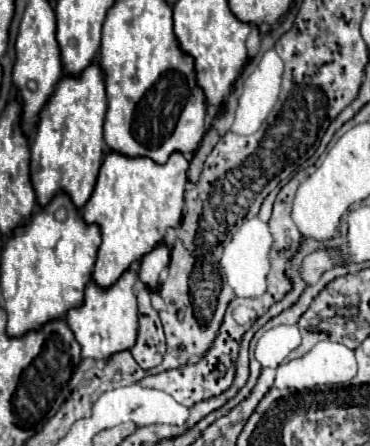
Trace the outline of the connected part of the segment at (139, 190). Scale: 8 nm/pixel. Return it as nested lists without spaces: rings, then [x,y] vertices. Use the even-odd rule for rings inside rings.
[[[173,151],[165,165],[157,165],[149,157],[105,153],[95,189],[81,211],[85,221],[95,221],[101,227],[101,245],[93,265],[93,279],[99,287],[111,287],[133,261],[161,243],[167,227],[179,227],[187,169],[189,163],[179,151]]]

